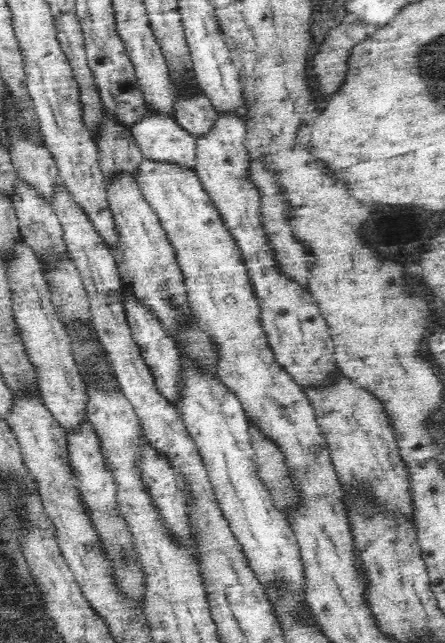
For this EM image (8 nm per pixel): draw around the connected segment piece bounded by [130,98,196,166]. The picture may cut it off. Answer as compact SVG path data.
M144 98L144 110L132 120L130 129L142 154L148 158L171 159L172 162L187 162L188 166L194 166L195 135L181 126L174 114L168 114L166 110L151 106L151 103Z

